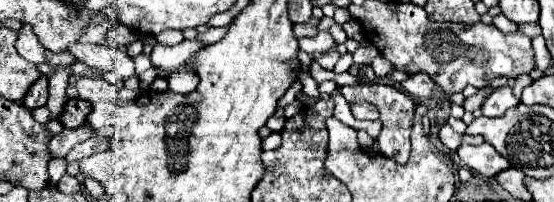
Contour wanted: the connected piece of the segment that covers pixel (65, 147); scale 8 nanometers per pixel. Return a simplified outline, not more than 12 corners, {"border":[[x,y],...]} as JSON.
{"border":[[65,128],[49,142],[53,158],[65,158],[75,144],[95,136],[93,128]]}

